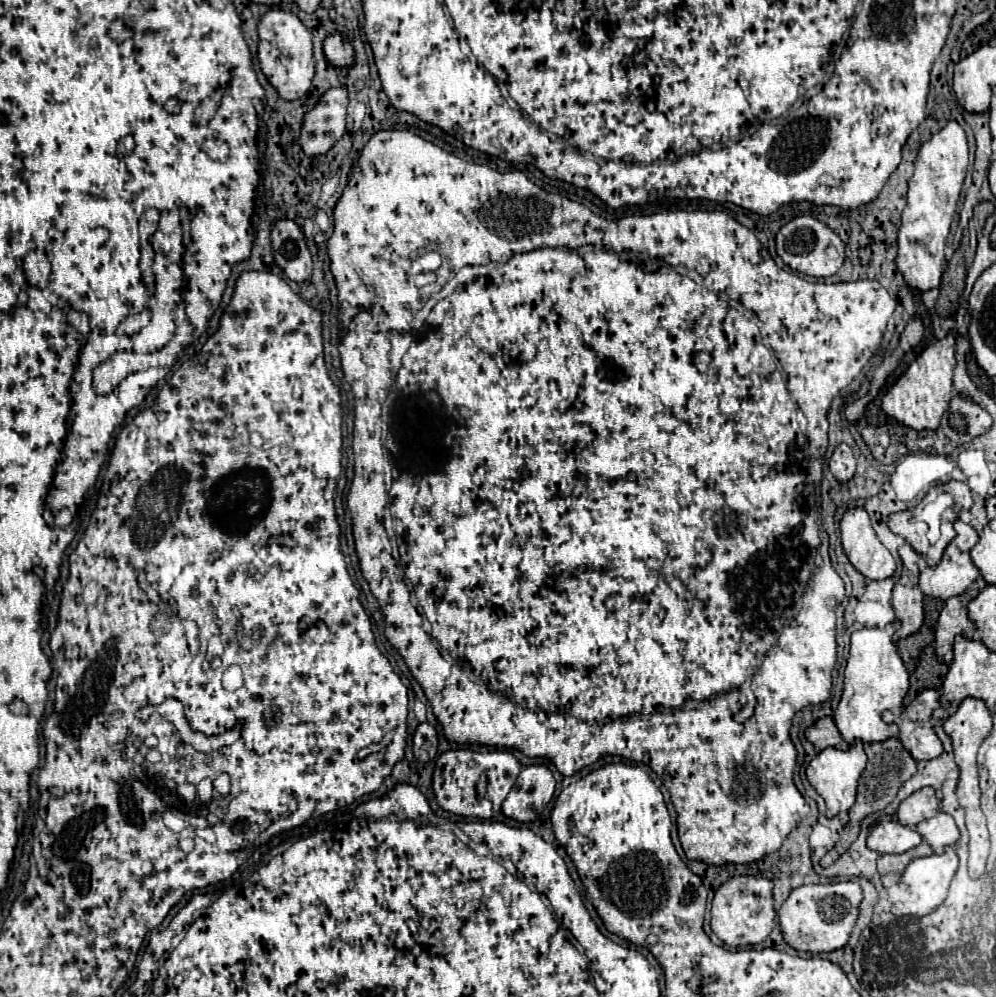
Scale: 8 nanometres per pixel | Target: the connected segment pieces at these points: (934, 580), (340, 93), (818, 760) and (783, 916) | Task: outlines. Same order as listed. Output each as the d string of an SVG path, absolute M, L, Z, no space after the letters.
M955 520L953 526L955 526L957 536L945 548L941 562L937 566L933 566L933 568L921 570L921 576L919 576L919 588L921 588L921 592L927 594L927 596L933 596L933 598L941 598L941 600L947 600L947 598L963 594L979 578L979 570L973 566L971 556L969 556L969 550L977 544L979 536L977 536L977 532L969 524L965 524L961 520Z
M347 86L329 88L319 102L303 116L297 144L309 156L327 154L345 134L349 90Z
M857 742L849 750L837 750L837 748L825 748L819 752L807 766L807 780L809 784L817 790L817 794L825 800L827 804L827 818L837 816L839 812L847 812L857 794L857 780L867 764L867 756L863 752L863 744Z
M831 882L795 888L779 908L779 924L785 942L797 952L823 954L843 948L859 914L861 888L857 882Z

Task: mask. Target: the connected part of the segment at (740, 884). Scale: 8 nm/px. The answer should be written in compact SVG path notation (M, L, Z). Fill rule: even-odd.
M737 876L727 880L715 892L711 904L711 930L727 946L755 946L761 944L773 930L775 910L771 896L771 880L759 876Z

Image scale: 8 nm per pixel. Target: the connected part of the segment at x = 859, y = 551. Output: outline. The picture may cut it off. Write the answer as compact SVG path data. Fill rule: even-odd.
M851 508L841 516L841 542L843 542L843 550L849 558L849 562L869 580L883 580L889 578L895 572L895 560L891 556L891 552L877 540L871 524L869 524L869 514L863 508Z

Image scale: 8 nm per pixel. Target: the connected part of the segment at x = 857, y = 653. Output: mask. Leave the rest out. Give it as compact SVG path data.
M893 622L885 628L863 628L851 634L851 650L845 668L843 696L833 714L833 720L847 744L853 744L855 740L869 744L883 742L891 736L897 736L899 732L895 724L885 724L881 720L883 710L891 710L895 716L901 712L903 698L909 690L909 674L891 640L897 626L899 624Z

